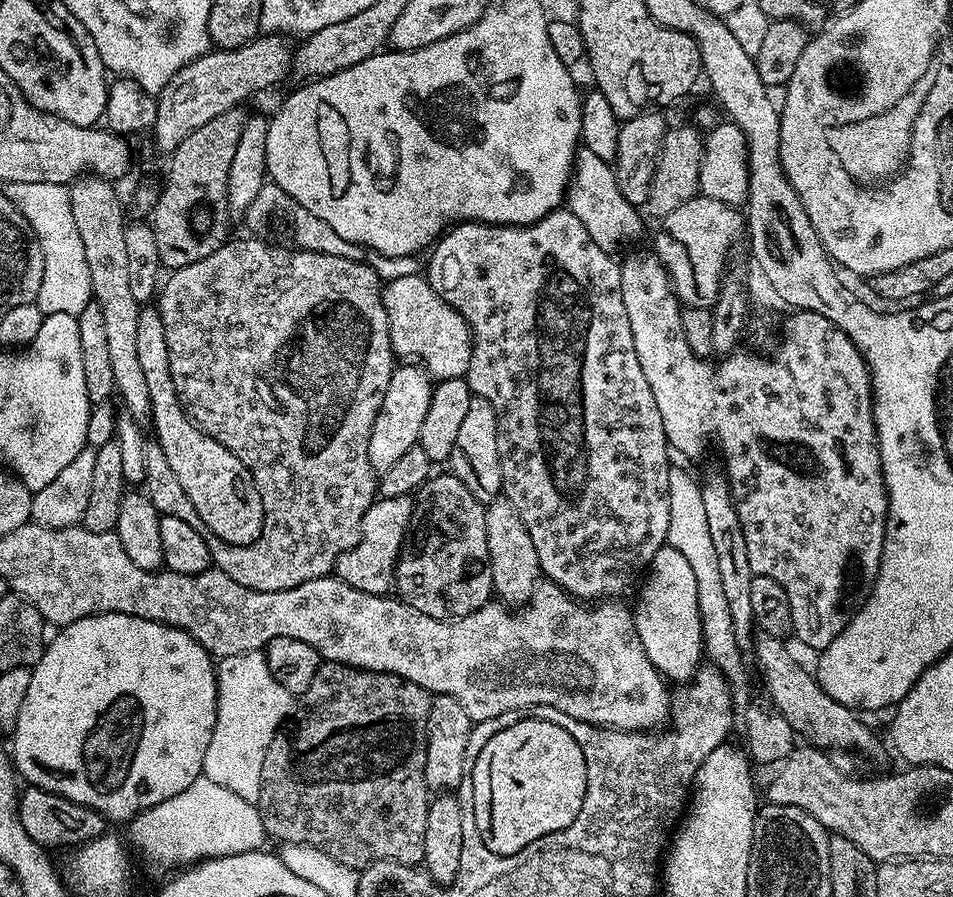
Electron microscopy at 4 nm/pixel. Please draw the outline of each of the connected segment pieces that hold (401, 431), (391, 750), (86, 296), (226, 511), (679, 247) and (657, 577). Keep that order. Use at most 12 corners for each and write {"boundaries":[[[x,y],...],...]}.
{"boundaries":[[[416,362],[392,369],[370,430],[378,474],[418,443],[434,384]],[[321,663],[262,762],[269,837],[423,865],[432,696]],[[70,188],[2,191],[42,246],[34,303],[78,317],[93,303]],[[141,307],[136,352],[150,428],[198,517],[253,544],[264,503],[250,470],[188,417],[166,327]],[[691,196],[654,251],[681,305],[711,308],[746,220]],[[658,549],[634,603],[646,658],[687,682],[704,656],[694,572]]]}

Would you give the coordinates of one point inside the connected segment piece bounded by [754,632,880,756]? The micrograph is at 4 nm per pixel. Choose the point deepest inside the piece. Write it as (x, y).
(826, 723)

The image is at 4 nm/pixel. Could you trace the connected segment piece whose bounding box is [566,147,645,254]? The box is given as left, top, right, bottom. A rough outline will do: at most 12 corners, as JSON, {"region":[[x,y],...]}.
{"region":[[576,153],[566,208],[602,250],[631,249],[645,217],[613,165]]}

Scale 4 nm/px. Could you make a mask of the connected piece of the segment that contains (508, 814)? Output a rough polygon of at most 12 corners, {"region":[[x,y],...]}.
{"region":[[514,722],[482,746],[474,822],[509,856],[566,830],[586,798],[582,746]]}

